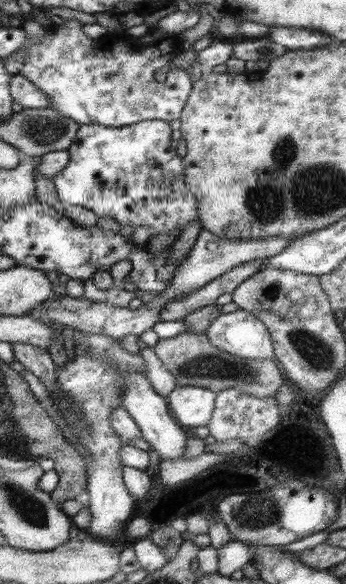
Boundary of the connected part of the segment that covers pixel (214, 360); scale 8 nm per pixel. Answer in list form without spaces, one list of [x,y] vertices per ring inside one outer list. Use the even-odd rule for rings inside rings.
[[[185,331],[173,338],[159,339],[153,349],[161,364],[175,377],[177,387],[197,385],[199,388],[212,389],[213,392],[235,389],[257,398],[275,398],[278,389],[283,386],[283,374],[273,359],[245,359],[233,356],[213,346],[206,333]]]

